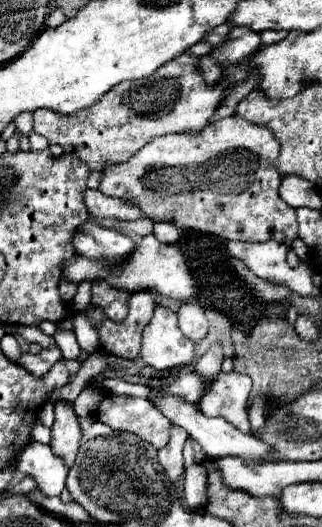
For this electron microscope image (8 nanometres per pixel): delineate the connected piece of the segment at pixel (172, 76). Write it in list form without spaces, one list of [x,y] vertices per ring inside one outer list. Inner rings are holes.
[[[182,54],[140,82],[122,82],[120,86],[114,86],[104,98],[100,98],[100,102],[74,112],[72,116],[40,108],[34,112],[34,132],[42,134],[50,144],[60,144],[66,148],[66,154],[76,154],[76,158],[88,162],[92,168],[100,166],[102,160],[126,162],[152,138],[172,132],[198,132],[218,108],[224,96],[224,86],[244,80],[246,70],[240,66],[224,68],[222,84],[210,88],[196,68],[196,60],[196,56]]]

